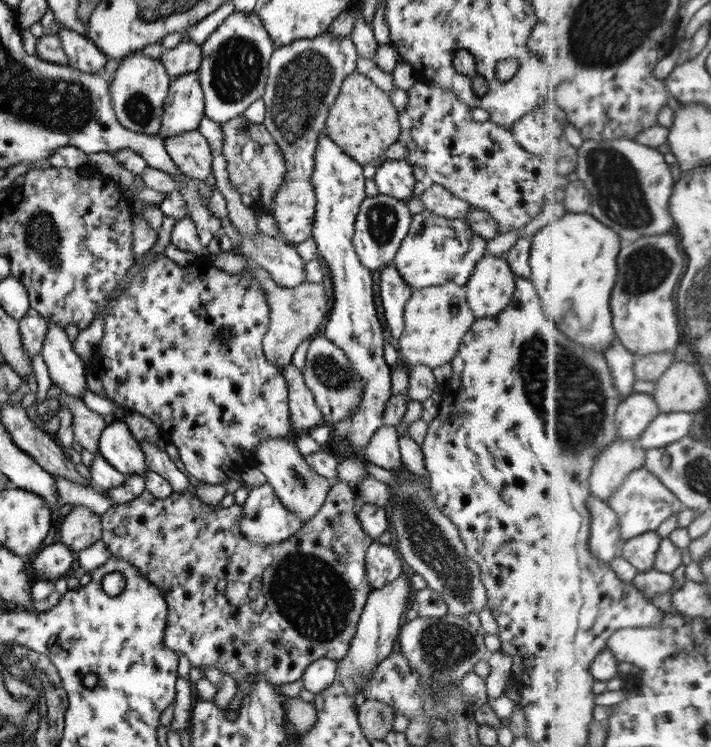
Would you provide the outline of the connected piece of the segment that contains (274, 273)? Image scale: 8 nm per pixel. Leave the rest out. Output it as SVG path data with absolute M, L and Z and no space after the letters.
M259 231L255 236L242 238L241 254L246 258L253 258L258 265L265 268L278 286L294 288L305 282L306 269L304 260L298 254L296 247L289 245L282 238L268 236Z

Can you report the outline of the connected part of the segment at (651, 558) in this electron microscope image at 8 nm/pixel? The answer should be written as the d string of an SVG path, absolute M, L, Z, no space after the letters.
M658 531L648 532L626 541L622 548L622 556L638 570L638 574L650 572L655 568L663 540Z

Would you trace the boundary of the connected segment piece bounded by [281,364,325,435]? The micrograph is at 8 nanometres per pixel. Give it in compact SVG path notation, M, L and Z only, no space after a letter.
M292 364L282 368L288 387L288 410L295 435L324 424L322 412L316 406L303 374Z

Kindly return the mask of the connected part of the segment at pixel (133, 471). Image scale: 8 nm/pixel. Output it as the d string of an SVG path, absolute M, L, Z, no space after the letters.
M114 420L102 431L97 453L115 470L126 476L144 476L145 454L124 420Z

